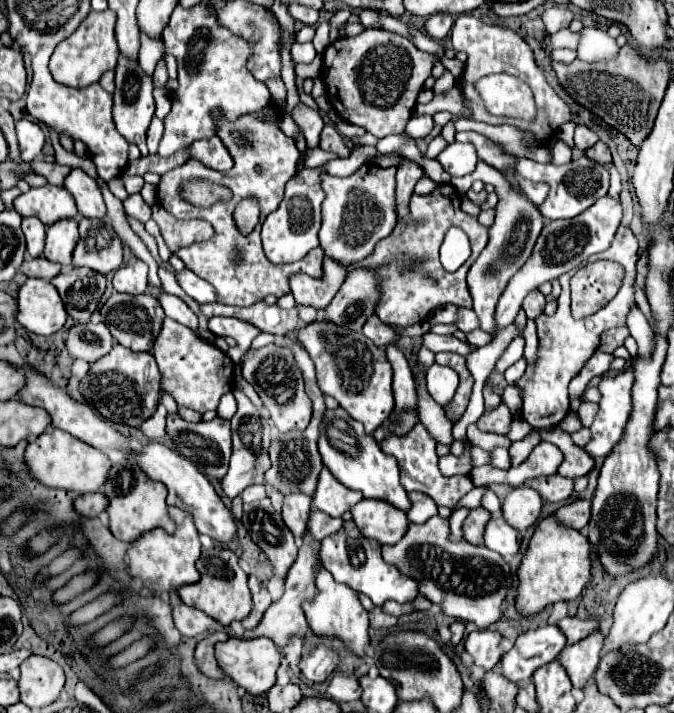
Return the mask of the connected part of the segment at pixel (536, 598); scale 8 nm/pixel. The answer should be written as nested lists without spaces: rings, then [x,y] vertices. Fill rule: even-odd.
[[[552,515],[542,519],[534,529],[530,545],[516,571],[516,611],[524,617],[532,617],[544,611],[548,605],[576,599],[590,583],[590,565],[590,543],[584,535],[560,525]]]

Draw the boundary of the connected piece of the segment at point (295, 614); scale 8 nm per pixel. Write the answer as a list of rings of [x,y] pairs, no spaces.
[[[306,533],[304,535],[304,543],[302,543],[302,547],[298,551],[298,557],[296,557],[294,565],[288,571],[284,595],[280,597],[280,601],[270,605],[270,609],[264,613],[264,619],[260,621],[260,625],[246,635],[248,639],[264,635],[264,637],[270,637],[280,651],[284,651],[286,645],[290,643],[292,635],[298,635],[298,637],[304,635],[304,631],[308,629],[308,621],[304,617],[302,603],[304,601],[312,601],[312,597],[316,597],[316,581],[314,579],[316,579],[316,561],[320,561],[320,557],[318,557],[318,547],[314,547],[314,545],[316,545],[314,537],[310,533]]]

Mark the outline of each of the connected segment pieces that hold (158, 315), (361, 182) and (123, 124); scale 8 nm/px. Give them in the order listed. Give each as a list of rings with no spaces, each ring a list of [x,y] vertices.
[[[114,293],[110,295],[110,299],[104,303],[102,307],[102,319],[104,323],[108,325],[112,337],[132,349],[132,351],[150,351],[160,329],[162,329],[162,323],[164,323],[164,311],[160,307],[160,301],[154,297],[154,295],[138,295],[138,297],[132,297],[132,295],[124,295],[124,293]]]
[[[364,163],[350,177],[332,177],[326,171],[320,175],[322,191],[326,195],[322,203],[322,229],[320,247],[324,253],[344,267],[368,257],[374,245],[388,237],[396,225],[396,167],[380,167],[376,163]]]
[[[120,55],[116,65],[116,91],[114,91],[114,123],[120,135],[126,137],[128,143],[138,145],[142,155],[148,155],[146,149],[146,131],[154,117],[154,97],[152,97],[152,77],[146,75],[136,61],[128,61],[128,57]]]

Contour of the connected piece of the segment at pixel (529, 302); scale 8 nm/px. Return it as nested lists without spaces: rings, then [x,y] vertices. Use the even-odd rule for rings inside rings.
[[[534,289],[534,291],[530,291],[528,297],[524,299],[524,305],[522,305],[522,307],[524,307],[528,319],[536,319],[536,317],[544,311],[544,305],[546,305],[544,295],[542,295],[538,289]]]

